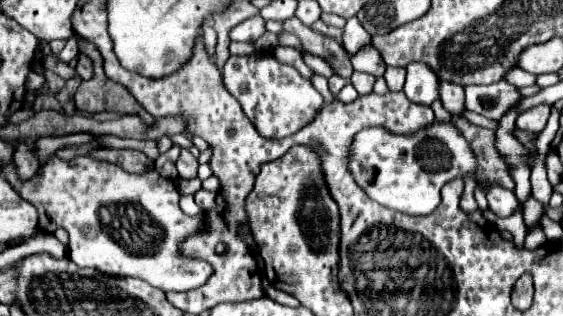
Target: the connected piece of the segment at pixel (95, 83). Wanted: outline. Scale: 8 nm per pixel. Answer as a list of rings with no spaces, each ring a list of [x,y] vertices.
[[[74,33],[78,47],[94,61],[94,75],[88,81],[82,81],[80,89],[76,91],[76,107],[80,111],[118,111],[118,113],[138,113],[146,123],[153,123],[154,118],[140,107],[140,103],[132,97],[132,93],[104,75],[104,59],[94,43],[80,39]]]

